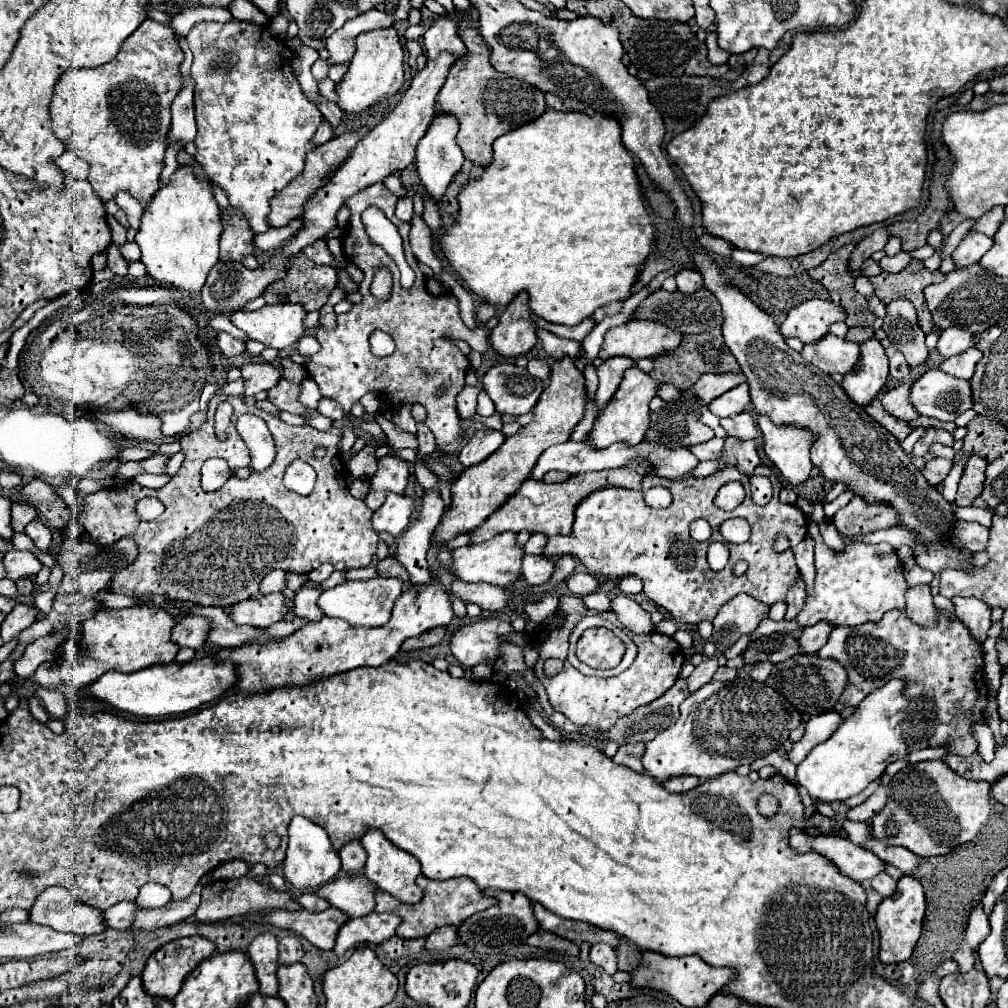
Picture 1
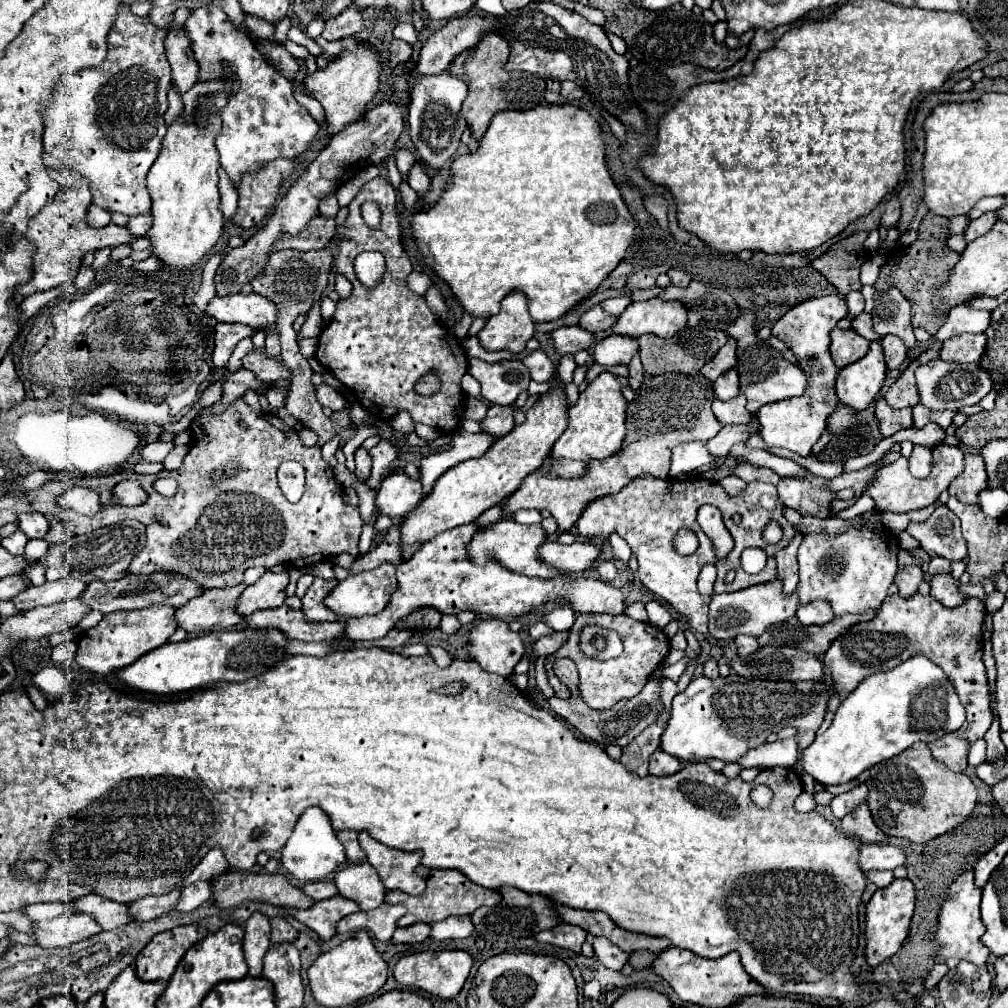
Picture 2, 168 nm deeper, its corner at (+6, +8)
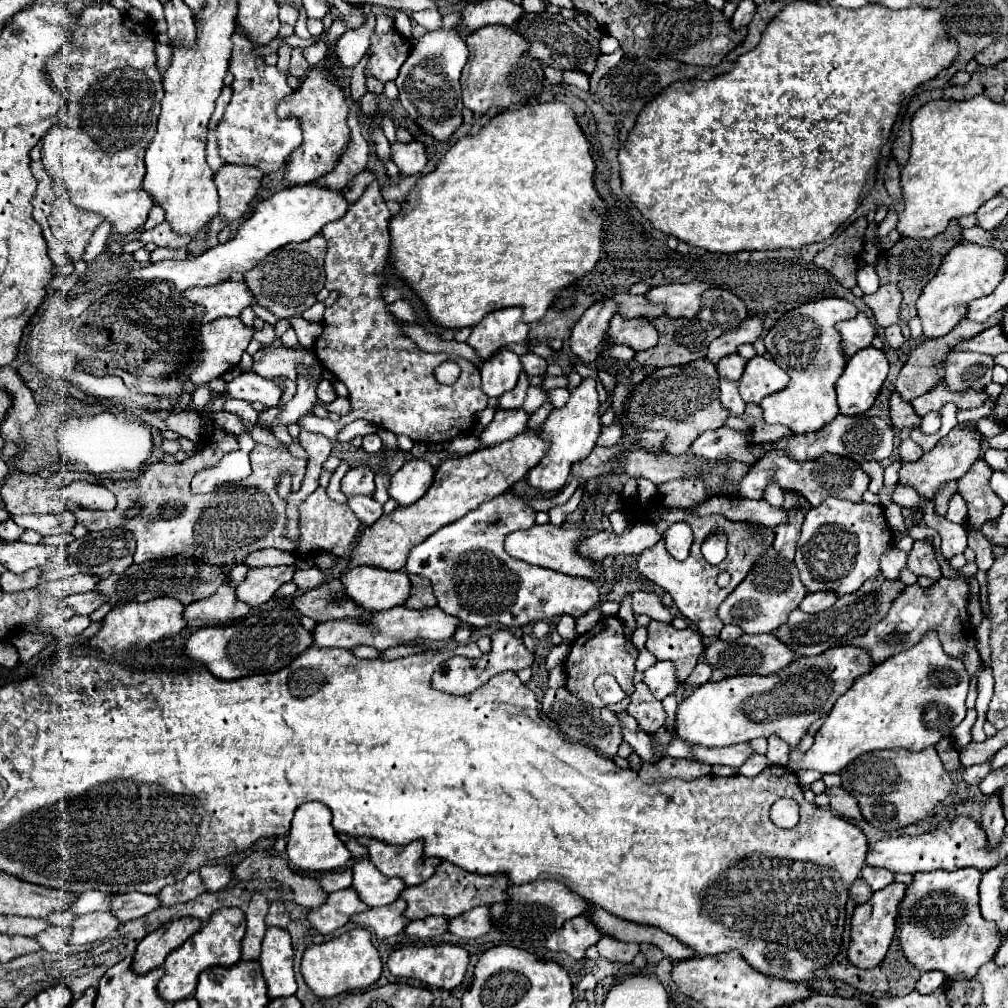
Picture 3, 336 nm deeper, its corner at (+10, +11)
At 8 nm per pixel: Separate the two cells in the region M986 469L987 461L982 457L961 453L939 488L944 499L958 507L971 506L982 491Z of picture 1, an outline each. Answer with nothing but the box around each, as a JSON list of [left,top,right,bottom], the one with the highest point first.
[[939,454,970,503],[955,455,987,507]]

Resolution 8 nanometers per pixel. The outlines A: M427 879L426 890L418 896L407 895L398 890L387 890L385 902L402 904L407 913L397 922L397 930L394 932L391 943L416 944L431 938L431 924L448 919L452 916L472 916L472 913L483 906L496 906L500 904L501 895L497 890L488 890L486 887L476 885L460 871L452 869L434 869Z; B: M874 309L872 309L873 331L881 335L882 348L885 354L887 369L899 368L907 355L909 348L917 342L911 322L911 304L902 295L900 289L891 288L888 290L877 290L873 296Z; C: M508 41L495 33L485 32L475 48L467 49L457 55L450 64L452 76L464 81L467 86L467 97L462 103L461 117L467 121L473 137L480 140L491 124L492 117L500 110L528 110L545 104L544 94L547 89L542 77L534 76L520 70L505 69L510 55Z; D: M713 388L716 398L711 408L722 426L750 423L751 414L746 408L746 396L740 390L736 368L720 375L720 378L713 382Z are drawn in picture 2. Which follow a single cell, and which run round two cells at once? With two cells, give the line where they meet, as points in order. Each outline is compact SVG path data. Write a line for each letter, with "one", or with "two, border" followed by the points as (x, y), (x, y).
A: two, border (430, 924), (419, 921), (397, 928)
B: two, border (883, 337), (886, 334), (895, 334), (908, 348)
C: one
D: two, border (740, 392), (726, 400), (716, 398)

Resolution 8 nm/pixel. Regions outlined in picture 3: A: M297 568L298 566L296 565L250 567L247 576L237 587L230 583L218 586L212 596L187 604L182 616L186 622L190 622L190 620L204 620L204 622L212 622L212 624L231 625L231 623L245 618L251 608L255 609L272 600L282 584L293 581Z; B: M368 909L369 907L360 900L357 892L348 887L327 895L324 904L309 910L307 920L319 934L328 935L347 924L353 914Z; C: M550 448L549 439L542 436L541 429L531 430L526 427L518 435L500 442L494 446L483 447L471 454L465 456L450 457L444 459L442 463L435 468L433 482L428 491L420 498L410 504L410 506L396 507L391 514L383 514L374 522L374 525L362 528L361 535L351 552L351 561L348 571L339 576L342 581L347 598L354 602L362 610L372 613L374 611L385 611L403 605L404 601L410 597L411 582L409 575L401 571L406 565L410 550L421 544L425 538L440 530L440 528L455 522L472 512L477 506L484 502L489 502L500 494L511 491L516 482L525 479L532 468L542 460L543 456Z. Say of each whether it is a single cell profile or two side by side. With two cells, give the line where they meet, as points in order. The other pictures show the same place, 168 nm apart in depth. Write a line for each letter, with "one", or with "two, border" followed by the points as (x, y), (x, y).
A: two, border (235, 587), (235, 596), (251, 607)
B: one
C: two, border (348, 568), (367, 564), (385, 569), (400, 570)

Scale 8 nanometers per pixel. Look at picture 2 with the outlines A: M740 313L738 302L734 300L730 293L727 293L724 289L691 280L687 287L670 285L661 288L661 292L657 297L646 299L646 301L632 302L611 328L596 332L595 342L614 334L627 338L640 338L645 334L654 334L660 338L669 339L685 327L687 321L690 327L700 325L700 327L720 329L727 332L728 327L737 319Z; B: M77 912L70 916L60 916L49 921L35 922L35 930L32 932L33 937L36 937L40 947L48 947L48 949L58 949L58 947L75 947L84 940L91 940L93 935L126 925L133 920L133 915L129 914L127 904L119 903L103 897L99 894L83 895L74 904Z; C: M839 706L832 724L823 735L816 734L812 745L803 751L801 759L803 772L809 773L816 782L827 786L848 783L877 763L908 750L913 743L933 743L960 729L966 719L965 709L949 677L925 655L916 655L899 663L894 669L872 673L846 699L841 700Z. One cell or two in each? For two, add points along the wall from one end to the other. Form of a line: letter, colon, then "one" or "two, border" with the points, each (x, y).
A: two, border (658, 297), (680, 301), (686, 308), (687, 320)
B: two, border (77, 912), (90, 914), (102, 930)
C: one

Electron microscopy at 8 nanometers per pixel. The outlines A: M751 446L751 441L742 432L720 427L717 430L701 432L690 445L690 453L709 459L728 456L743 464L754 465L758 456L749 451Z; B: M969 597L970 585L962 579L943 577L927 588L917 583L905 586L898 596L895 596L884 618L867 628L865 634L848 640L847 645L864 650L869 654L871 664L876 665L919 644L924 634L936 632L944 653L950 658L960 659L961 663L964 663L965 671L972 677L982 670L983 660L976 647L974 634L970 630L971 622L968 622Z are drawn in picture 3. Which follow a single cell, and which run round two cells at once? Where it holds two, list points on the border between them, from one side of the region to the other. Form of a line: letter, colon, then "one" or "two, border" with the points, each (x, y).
A: one
B: one

